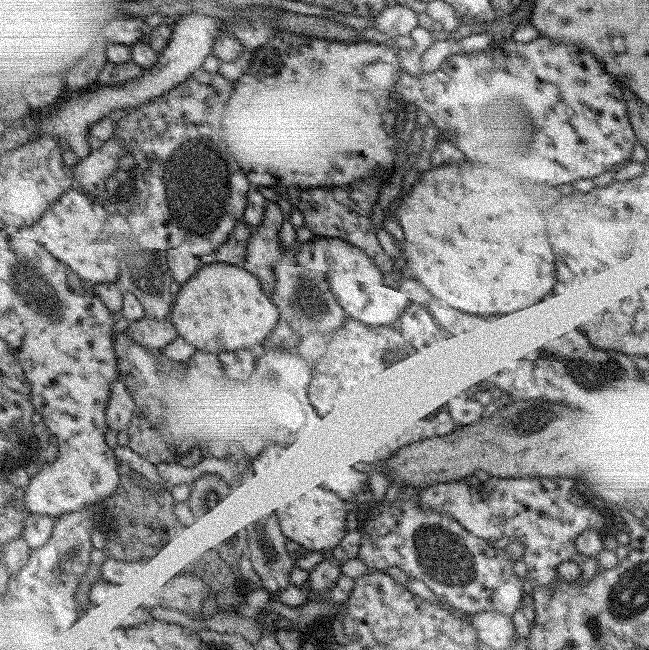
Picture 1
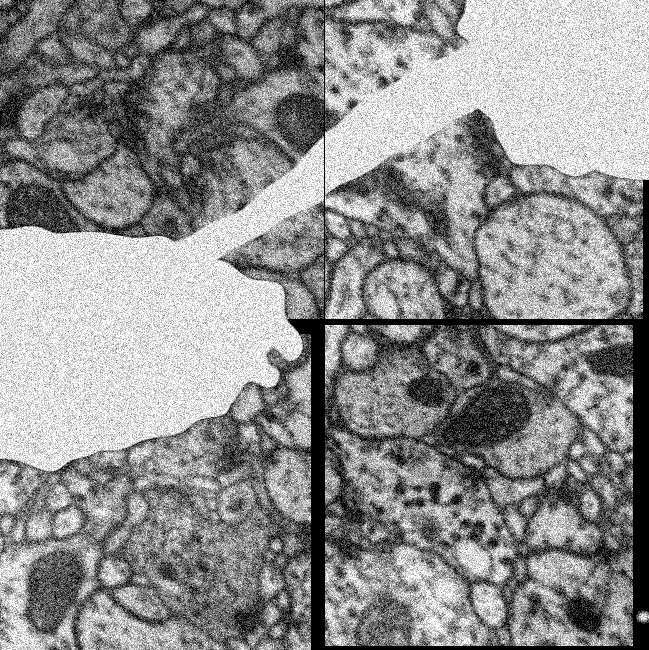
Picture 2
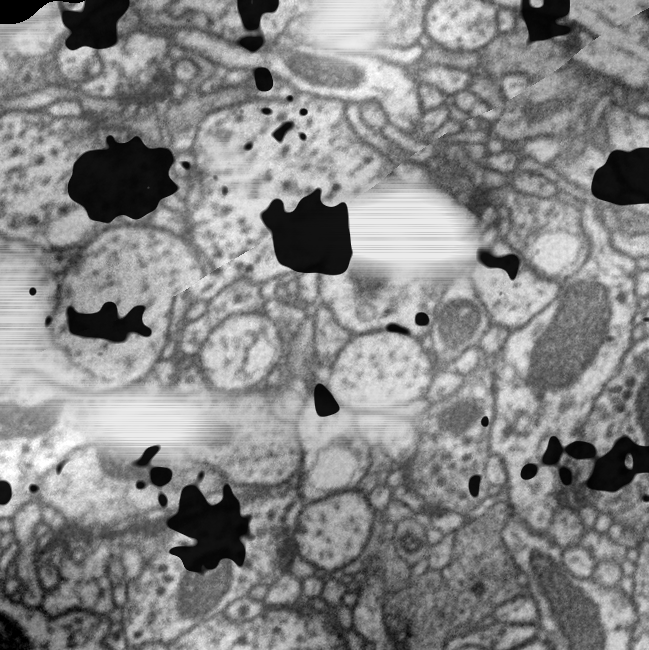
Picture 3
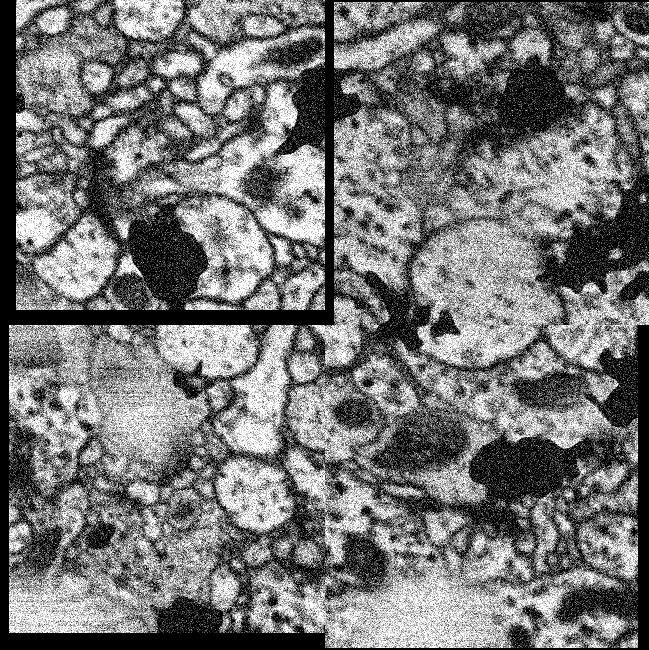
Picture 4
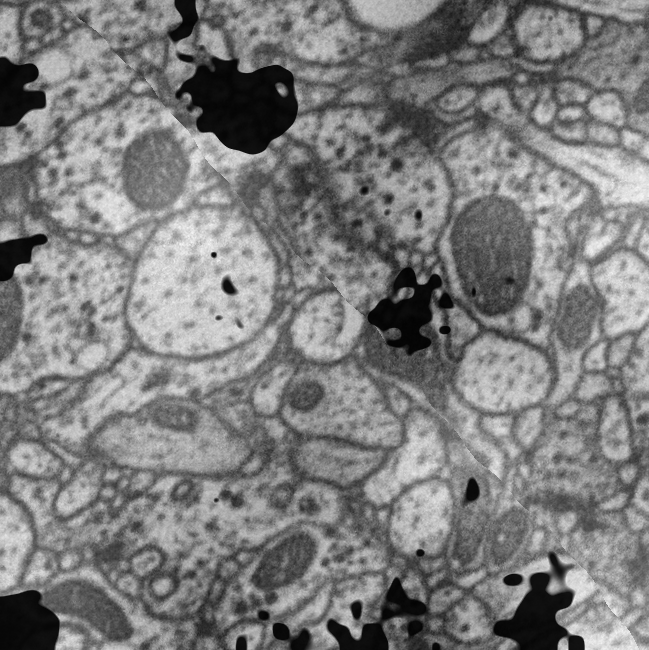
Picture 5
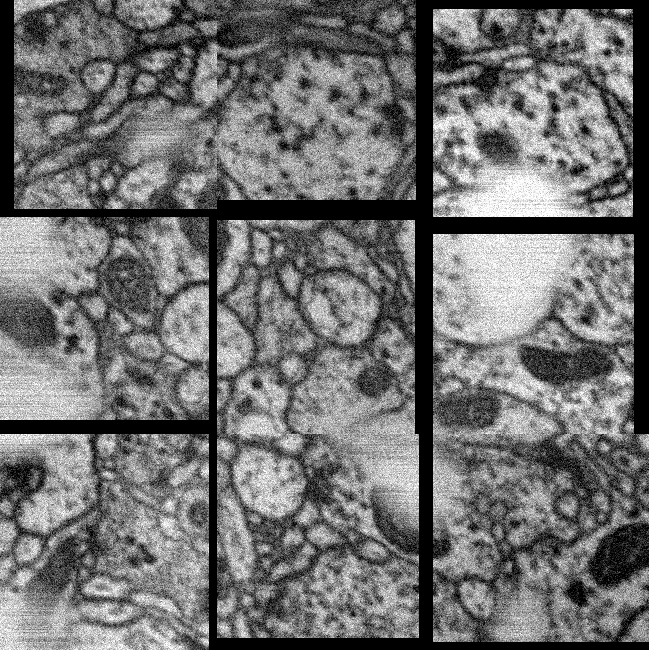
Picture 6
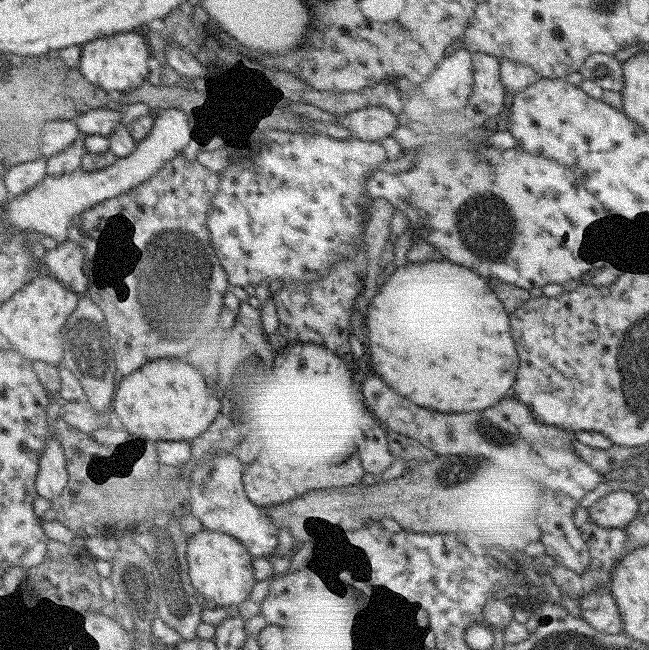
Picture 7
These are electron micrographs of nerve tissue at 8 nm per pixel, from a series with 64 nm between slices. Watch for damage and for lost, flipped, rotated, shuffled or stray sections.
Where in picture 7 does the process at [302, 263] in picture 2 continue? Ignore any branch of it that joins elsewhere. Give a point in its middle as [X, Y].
[162, 289]

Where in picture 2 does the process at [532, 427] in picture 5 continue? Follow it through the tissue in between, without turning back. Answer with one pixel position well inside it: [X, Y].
[245, 402]

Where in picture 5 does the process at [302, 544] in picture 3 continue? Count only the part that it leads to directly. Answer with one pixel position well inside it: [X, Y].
[421, 519]

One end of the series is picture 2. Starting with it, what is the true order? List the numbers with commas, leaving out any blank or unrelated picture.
2, 4, 3, 6, 1, 7, 5

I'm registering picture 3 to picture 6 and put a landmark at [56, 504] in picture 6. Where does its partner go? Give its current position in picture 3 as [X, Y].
[551, 524]

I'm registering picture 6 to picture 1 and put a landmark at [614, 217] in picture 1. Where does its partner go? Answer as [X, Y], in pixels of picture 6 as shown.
[607, 238]

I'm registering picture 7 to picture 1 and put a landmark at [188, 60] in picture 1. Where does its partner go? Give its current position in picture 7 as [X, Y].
[168, 152]

